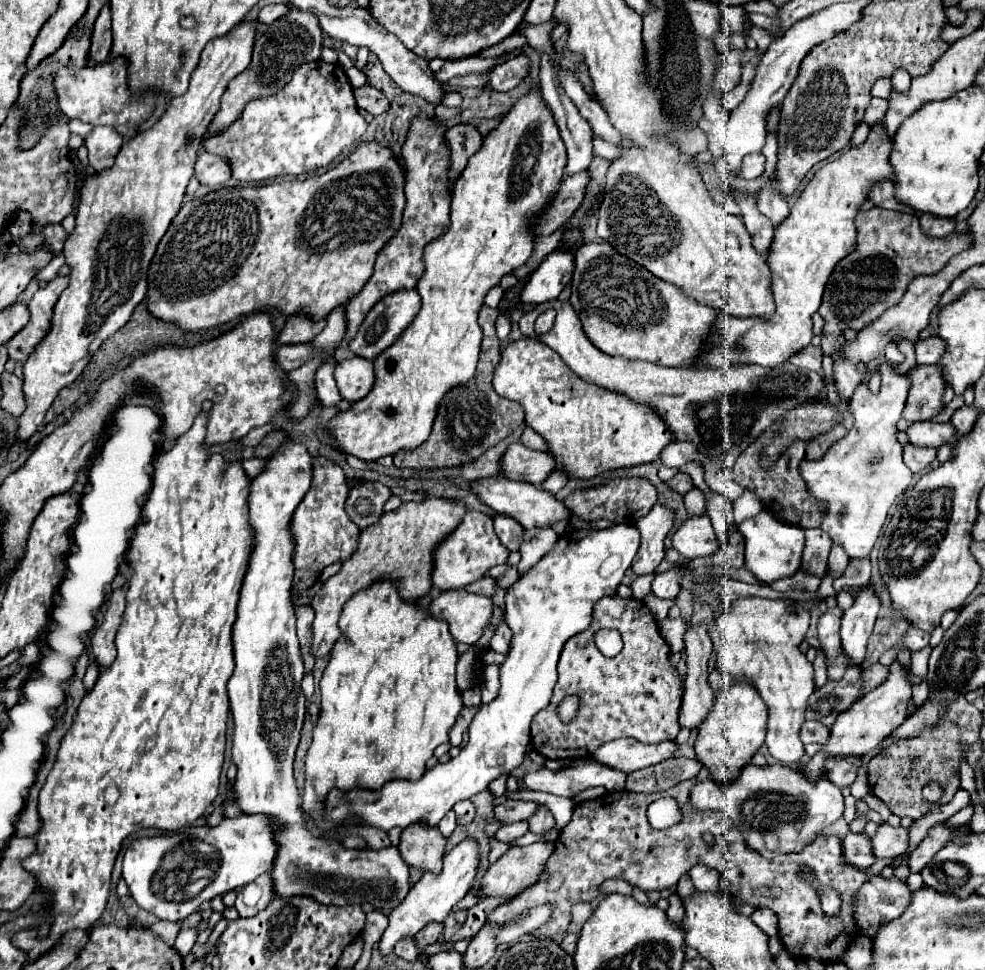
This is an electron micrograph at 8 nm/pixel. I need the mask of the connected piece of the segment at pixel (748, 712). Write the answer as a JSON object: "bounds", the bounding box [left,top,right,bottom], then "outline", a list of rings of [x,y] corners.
{"bounds":[694,680,766,784],"outline":[[[740,680],[738,684],[724,688],[716,696],[712,710],[698,728],[694,748],[702,766],[710,770],[710,776],[716,782],[728,784],[740,774],[740,768],[744,768],[746,762],[750,762],[756,750],[764,744],[764,738],[766,738],[766,704],[762,704],[762,698],[758,696],[758,692],[754,692],[754,684],[750,684],[750,680]]]}

